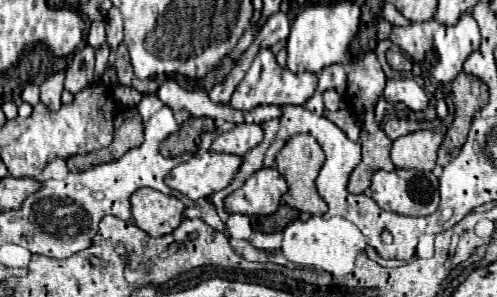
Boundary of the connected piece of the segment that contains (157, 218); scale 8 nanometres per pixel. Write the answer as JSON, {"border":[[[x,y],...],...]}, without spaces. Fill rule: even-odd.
{"border":[[[141,188],[133,194],[131,208],[133,222],[149,236],[157,238],[171,234],[181,224],[185,204],[171,194],[163,194],[153,188]]]}

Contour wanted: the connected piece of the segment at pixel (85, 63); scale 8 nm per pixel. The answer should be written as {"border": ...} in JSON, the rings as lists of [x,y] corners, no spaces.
{"border":[[[87,44],[79,52],[75,52],[73,62],[67,68],[65,90],[69,90],[71,94],[77,94],[83,88],[87,88],[93,82],[93,66],[95,66],[95,48]]]}

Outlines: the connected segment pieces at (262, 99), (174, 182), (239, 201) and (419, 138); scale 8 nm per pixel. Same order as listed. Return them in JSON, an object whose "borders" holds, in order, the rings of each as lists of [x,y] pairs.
{"borders":[[[[261,50],[255,60],[251,62],[249,70],[245,72],[243,80],[239,82],[239,86],[235,88],[233,96],[231,96],[231,108],[235,110],[253,110],[255,106],[263,106],[263,104],[277,104],[277,106],[285,106],[285,104],[305,104],[313,92],[317,88],[317,78],[311,72],[305,74],[293,74],[289,68],[281,68],[277,64],[275,56],[271,50]]],[[[207,150],[205,154],[193,156],[189,162],[173,168],[165,182],[169,188],[195,202],[199,198],[209,198],[213,192],[229,186],[241,164],[241,156]]],[[[261,168],[247,182],[235,190],[225,200],[225,210],[229,214],[239,212],[247,216],[267,216],[273,214],[279,204],[281,196],[287,192],[285,178],[277,172],[277,168]]],[[[441,124],[433,130],[417,130],[393,142],[391,160],[397,168],[407,170],[433,170],[437,164],[437,150],[445,136],[445,126]]]]}

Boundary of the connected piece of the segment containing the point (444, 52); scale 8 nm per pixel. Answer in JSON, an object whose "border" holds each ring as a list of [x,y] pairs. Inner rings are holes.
{"border":[[[469,14],[469,16],[461,16],[461,20],[453,28],[441,28],[441,24],[437,24],[435,20],[411,24],[407,28],[393,26],[391,42],[397,44],[401,48],[401,52],[411,56],[413,62],[419,62],[421,68],[431,72],[431,76],[437,82],[449,84],[463,70],[463,62],[467,60],[467,56],[479,48],[481,34],[479,34],[479,26],[477,26],[475,18]],[[473,44],[475,44],[475,48],[473,48]]]}

